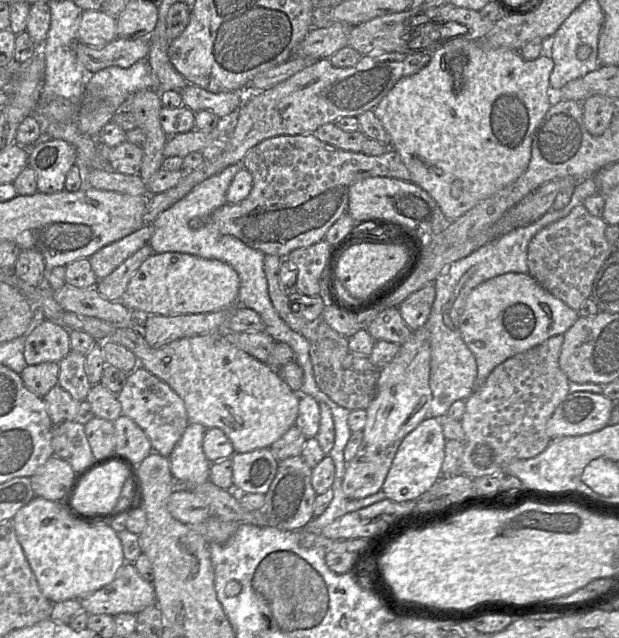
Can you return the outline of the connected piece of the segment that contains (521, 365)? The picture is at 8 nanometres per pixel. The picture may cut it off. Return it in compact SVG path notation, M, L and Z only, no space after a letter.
M562 334L555 335L529 350L510 357L496 366L485 383L464 400L465 412L460 422L465 432L465 443L458 475L472 479L502 475L505 474L505 467L512 461L534 458L547 448L551 438L546 432L546 424L556 407L569 394L570 381L559 366L563 341Z

